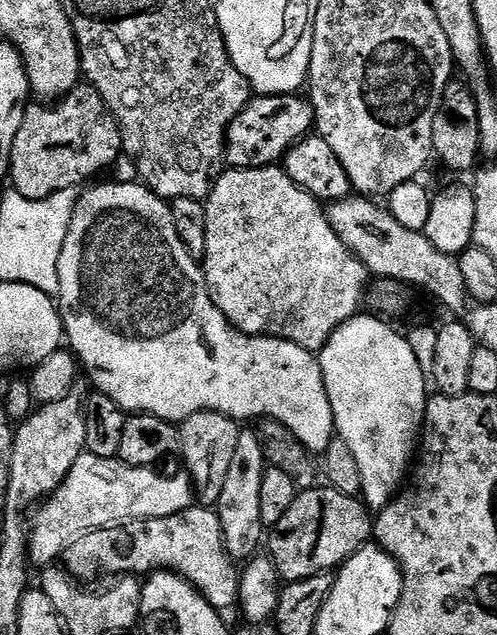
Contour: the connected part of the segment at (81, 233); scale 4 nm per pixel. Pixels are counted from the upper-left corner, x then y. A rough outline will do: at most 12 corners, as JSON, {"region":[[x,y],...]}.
{"region":[[90,185],[55,301],[124,411],[335,436],[318,355],[215,308],[169,202]]}

